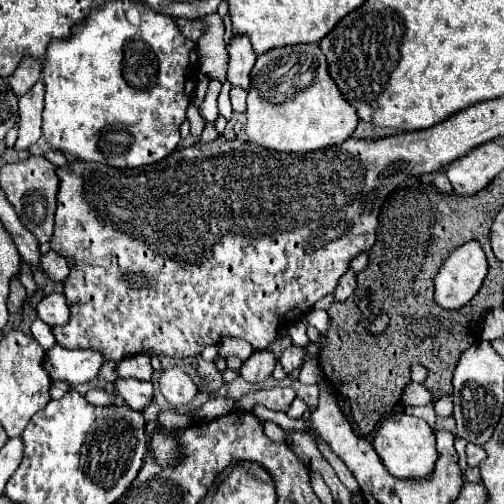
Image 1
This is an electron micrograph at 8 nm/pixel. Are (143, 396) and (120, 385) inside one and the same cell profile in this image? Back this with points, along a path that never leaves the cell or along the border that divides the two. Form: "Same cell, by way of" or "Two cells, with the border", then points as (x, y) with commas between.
Same cell, by way of (140, 399)

